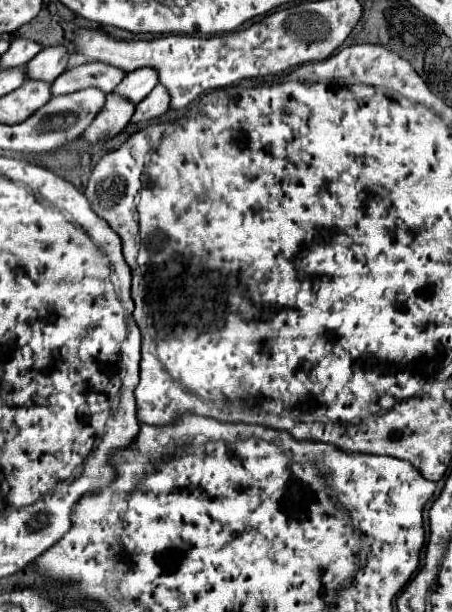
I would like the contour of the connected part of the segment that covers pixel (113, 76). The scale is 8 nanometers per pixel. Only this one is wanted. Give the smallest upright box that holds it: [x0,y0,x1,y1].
[51,62,125,96]

